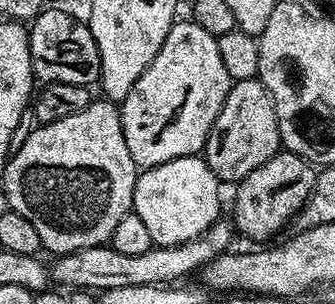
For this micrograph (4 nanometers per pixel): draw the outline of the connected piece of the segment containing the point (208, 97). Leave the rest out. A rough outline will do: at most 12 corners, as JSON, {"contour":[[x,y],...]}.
{"contour":[[175,20],[120,102],[142,169],[201,154],[232,84]]}

